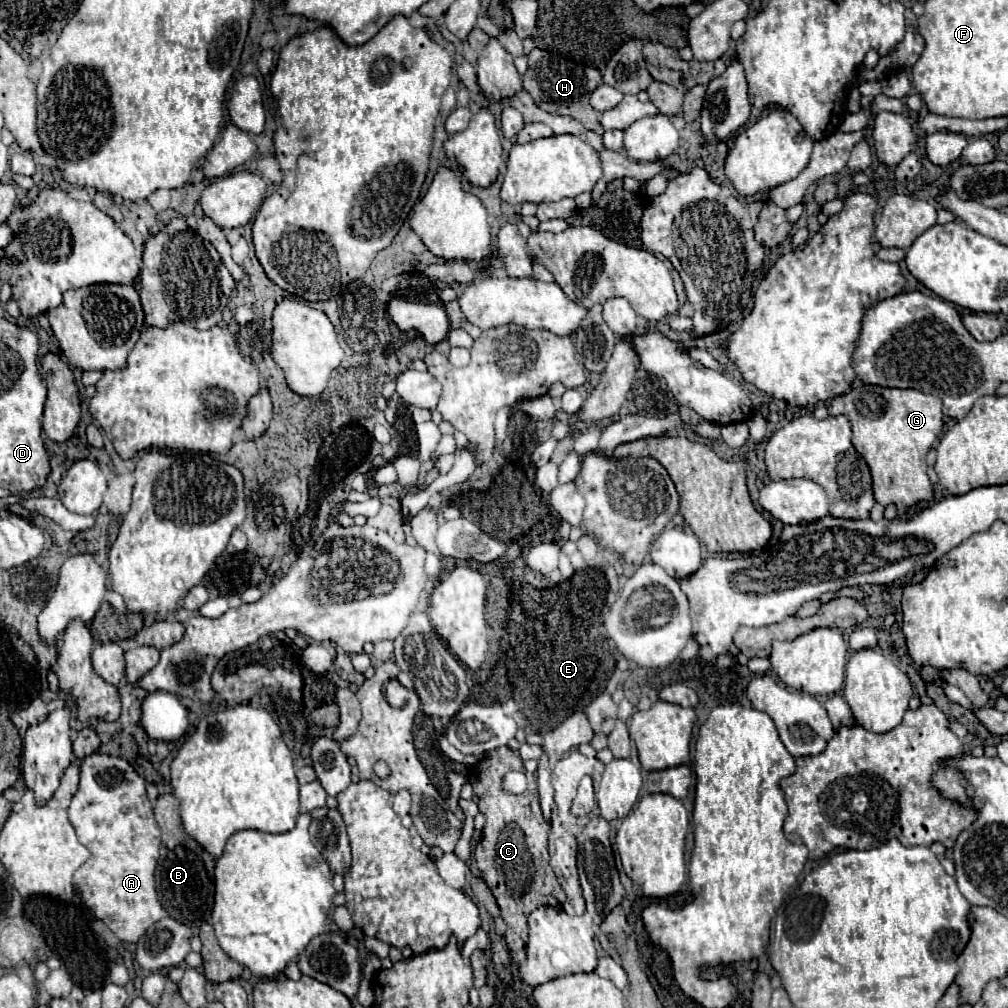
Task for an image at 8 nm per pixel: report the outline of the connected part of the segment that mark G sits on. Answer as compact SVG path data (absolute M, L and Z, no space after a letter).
M855 383L853 389L845 395L839 395L831 401L829 415L845 415L853 427L853 445L857 453L867 461L873 477L873 493L875 501L887 507L889 503L897 505L899 513L905 513L909 507L917 505L919 501L929 501L933 497L933 487L927 477L927 463L925 457L929 447L937 441L943 429L943 413L941 413L941 399L933 395L925 395L917 389L889 389L879 385L863 385Z

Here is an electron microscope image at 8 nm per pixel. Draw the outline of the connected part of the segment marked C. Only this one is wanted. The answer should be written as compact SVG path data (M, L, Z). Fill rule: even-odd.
M501 747L491 751L479 765L483 769L475 769L469 775L469 783L473 785L475 795L479 797L479 811L485 815L483 839L475 847L477 869L483 879L491 887L501 915L507 923L505 941L511 951L521 951L527 945L527 917L531 911L539 907L561 907L565 903L565 893L549 865L547 855L547 835L549 825L543 819L539 807L539 795L535 789L529 789L525 795L507 795L501 791L501 777L509 769L523 769L521 757L511 749Z

